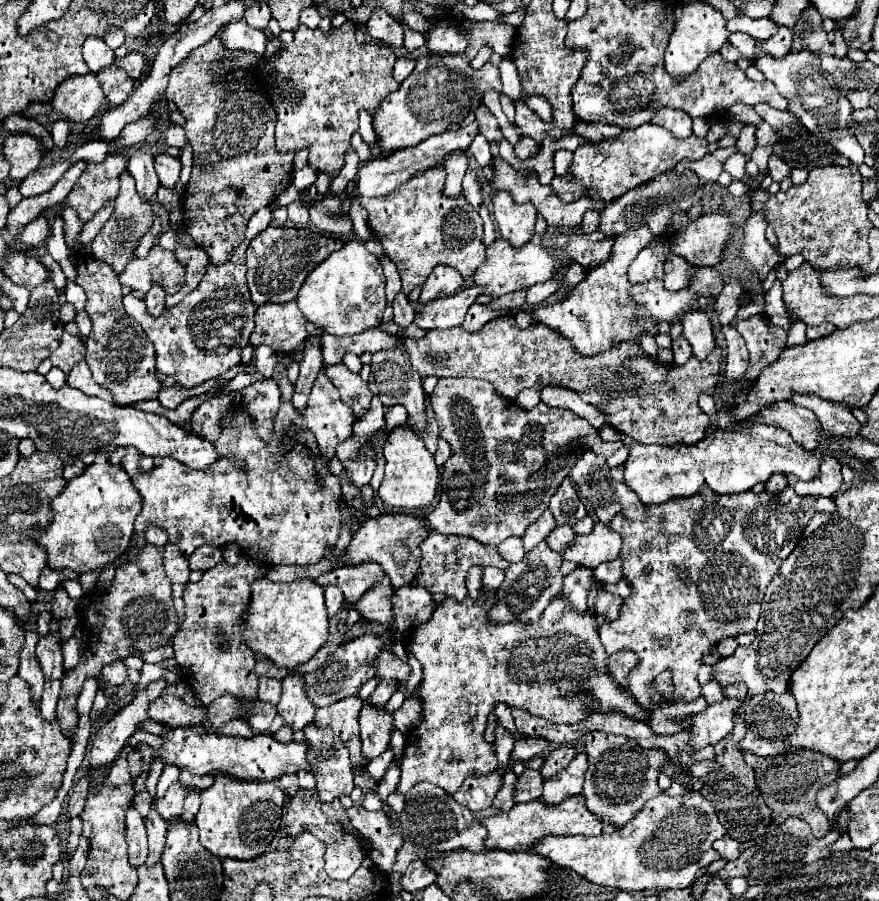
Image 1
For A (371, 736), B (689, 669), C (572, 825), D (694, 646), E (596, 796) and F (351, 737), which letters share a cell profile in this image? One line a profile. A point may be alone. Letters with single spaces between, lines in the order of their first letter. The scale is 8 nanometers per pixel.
A
B D
C
E
F

